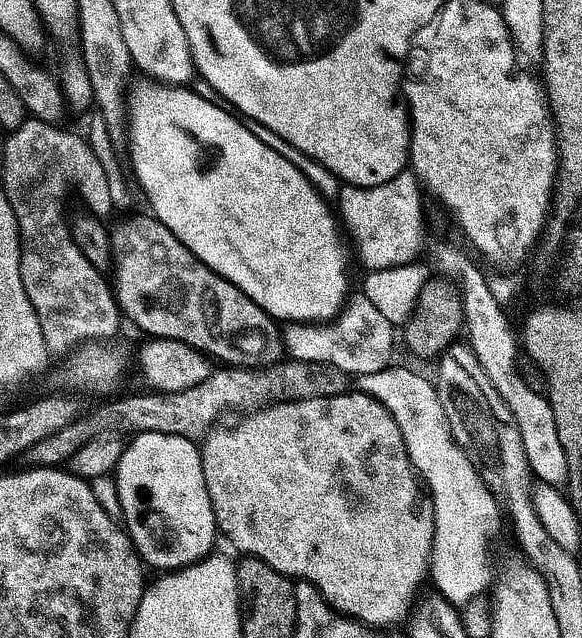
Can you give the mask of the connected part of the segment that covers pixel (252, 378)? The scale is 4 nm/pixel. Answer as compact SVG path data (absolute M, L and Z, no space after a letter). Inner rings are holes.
M284 360L275 366L259 370L222 367L216 369L203 384L181 393L146 392L147 394L141 396L129 396L103 404L91 414L89 412L82 415L67 428L39 442L24 454L23 460L28 467L64 465L72 459L77 450L103 432L118 429L121 424L133 428L132 431L138 433L175 435L195 442L204 439L217 424L215 422L233 412L248 414L281 403L335 398L350 391L349 382L351 382L350 375L333 365L297 360Z

